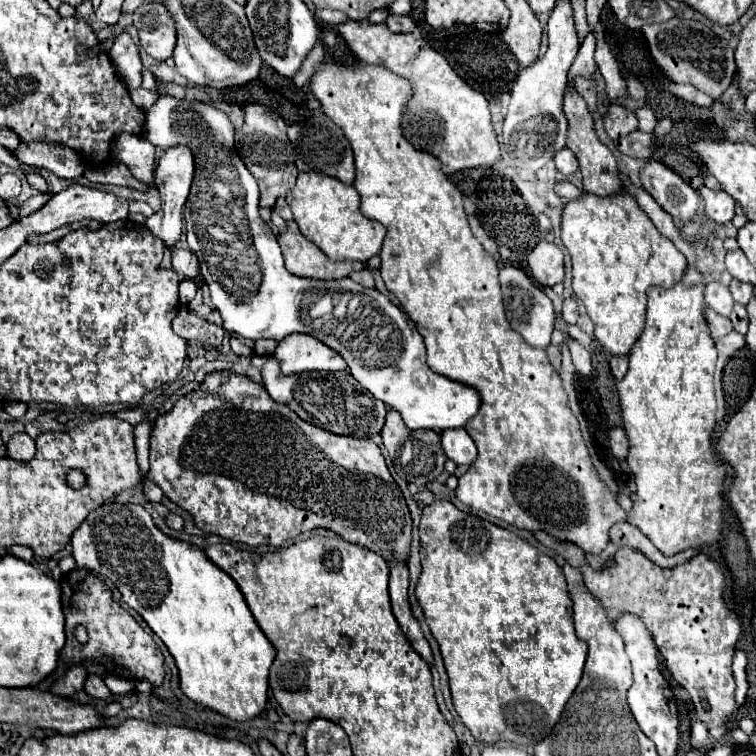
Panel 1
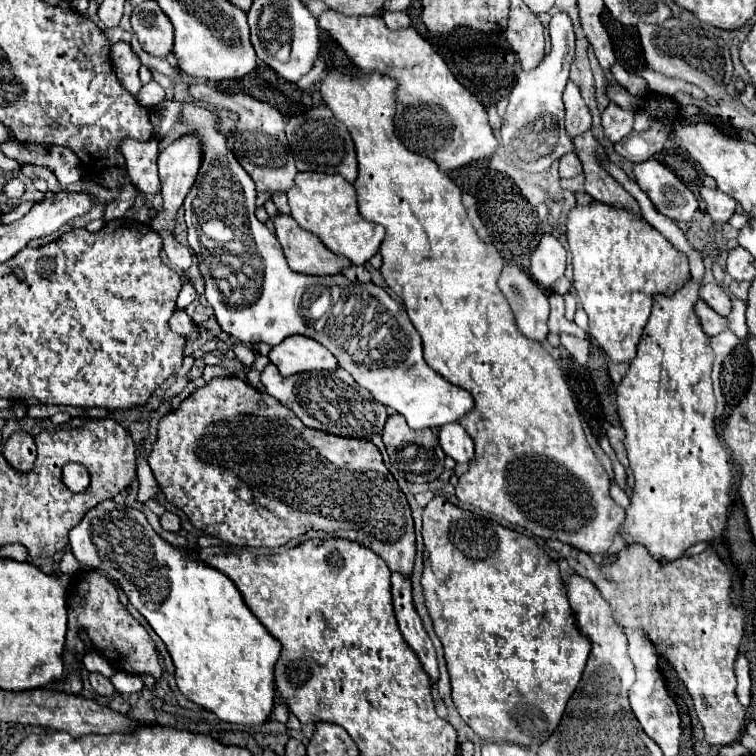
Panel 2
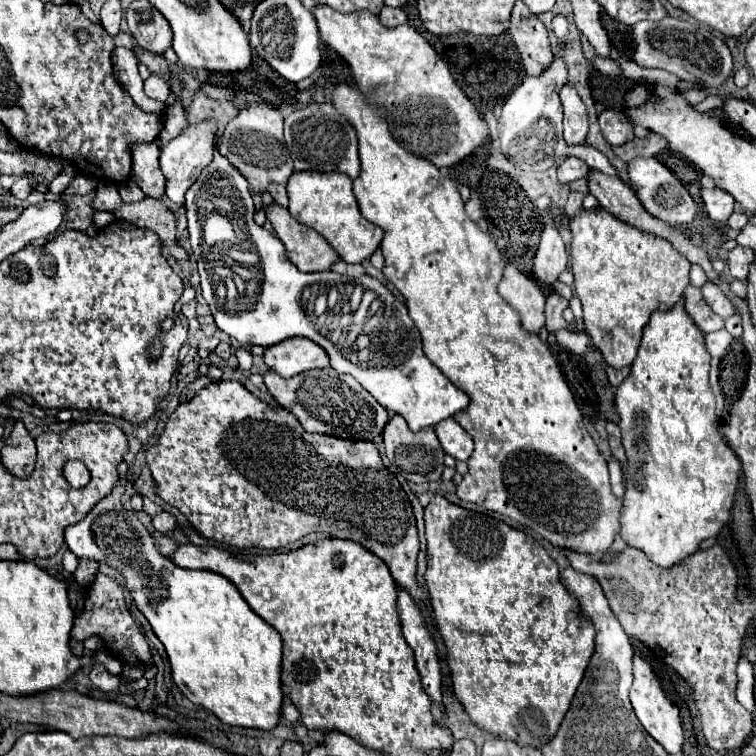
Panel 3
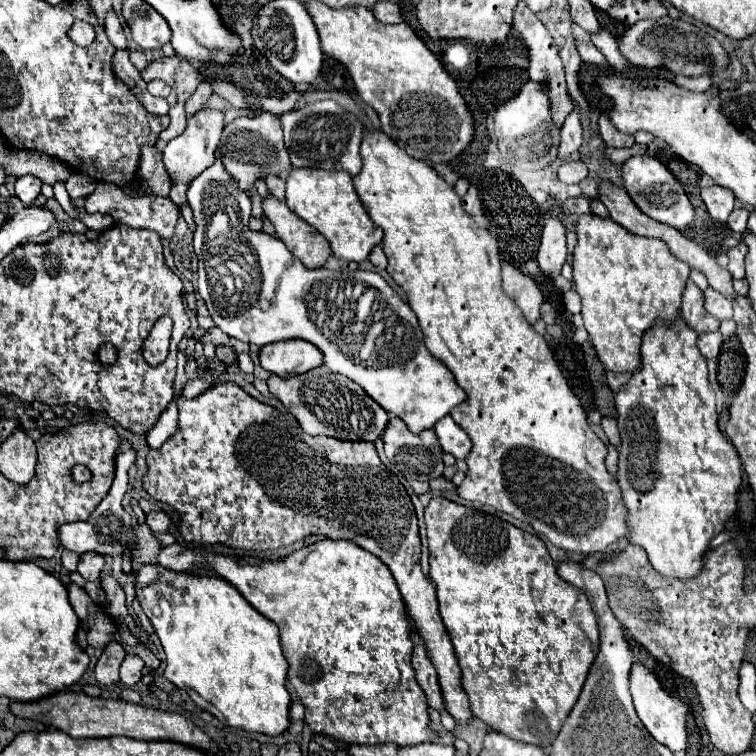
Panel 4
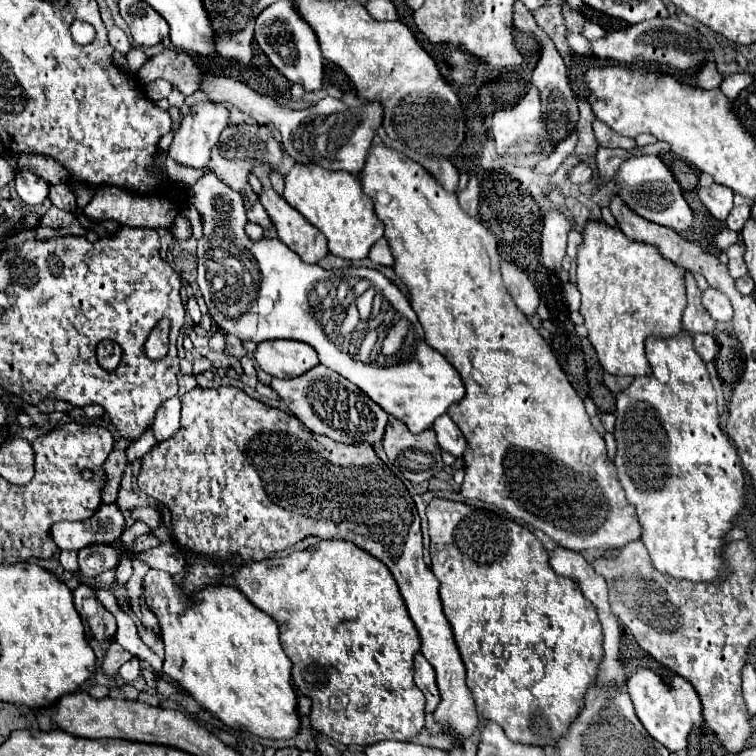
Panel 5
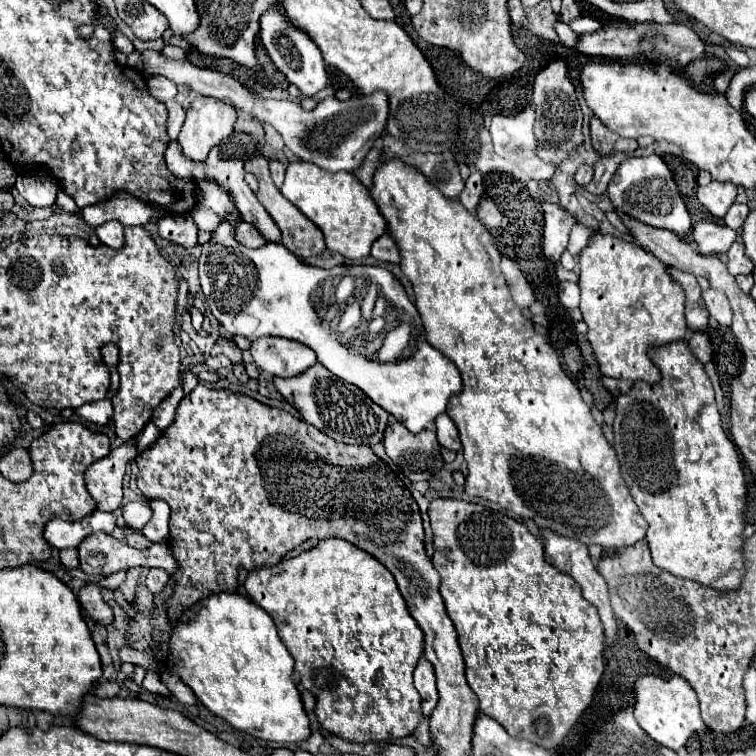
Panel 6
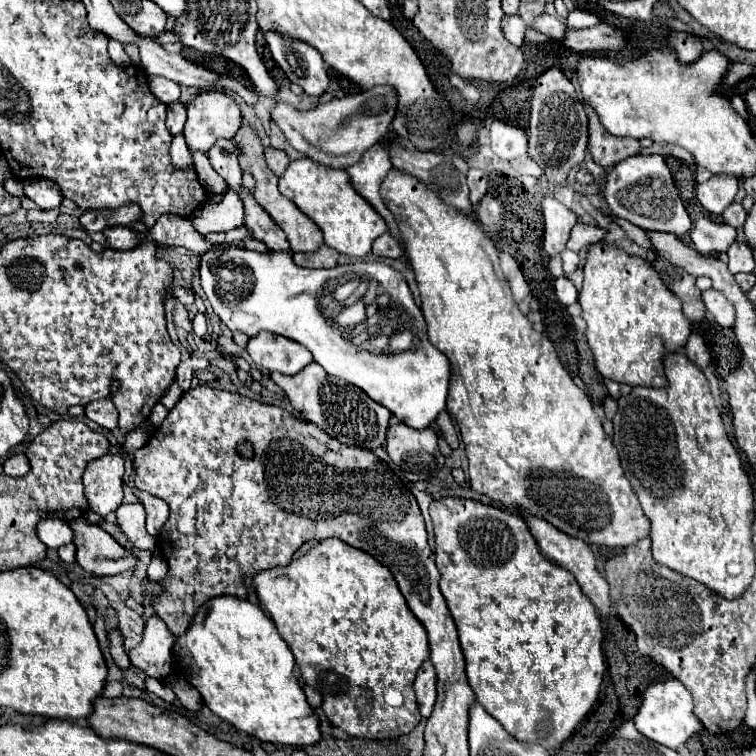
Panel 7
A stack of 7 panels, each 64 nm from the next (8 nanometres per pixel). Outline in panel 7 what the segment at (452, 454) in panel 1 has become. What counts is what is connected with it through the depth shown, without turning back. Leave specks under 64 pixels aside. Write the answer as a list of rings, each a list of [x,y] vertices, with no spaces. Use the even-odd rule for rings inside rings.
[[[440,412],[440,414],[438,414],[438,418],[436,418],[436,424],[438,424],[438,428],[440,428],[442,438],[450,444],[450,448],[458,448],[460,440],[458,440],[456,428],[454,428],[454,424],[452,424],[452,420],[450,420],[448,412]]]

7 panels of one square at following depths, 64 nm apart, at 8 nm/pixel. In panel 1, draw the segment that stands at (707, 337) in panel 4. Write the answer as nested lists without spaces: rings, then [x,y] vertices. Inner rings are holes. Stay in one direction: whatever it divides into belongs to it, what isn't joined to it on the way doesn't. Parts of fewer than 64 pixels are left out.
[[[730,332],[728,336],[724,336],[722,340],[716,342],[718,352],[720,354],[728,354],[728,356],[738,352],[738,350],[742,350],[744,346],[746,346],[746,340],[744,340],[744,336],[740,332]]]

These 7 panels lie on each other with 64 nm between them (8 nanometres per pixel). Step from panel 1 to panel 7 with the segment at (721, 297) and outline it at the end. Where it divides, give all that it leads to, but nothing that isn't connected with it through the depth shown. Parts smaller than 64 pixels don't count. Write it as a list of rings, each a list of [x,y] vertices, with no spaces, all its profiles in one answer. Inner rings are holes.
[[[706,290],[706,292],[702,292],[702,300],[706,304],[706,310],[714,314],[714,318],[720,326],[732,326],[734,324],[734,308],[722,292]]]

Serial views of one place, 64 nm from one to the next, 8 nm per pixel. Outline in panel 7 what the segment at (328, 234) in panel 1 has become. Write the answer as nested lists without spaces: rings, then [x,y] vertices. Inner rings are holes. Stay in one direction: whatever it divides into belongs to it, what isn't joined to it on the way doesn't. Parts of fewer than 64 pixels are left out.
[[[300,158],[288,164],[280,178],[280,194],[292,200],[324,232],[326,246],[340,254],[364,258],[370,254],[372,242],[388,230],[382,216],[378,216],[378,212],[356,192],[346,170],[330,170],[310,158]]]

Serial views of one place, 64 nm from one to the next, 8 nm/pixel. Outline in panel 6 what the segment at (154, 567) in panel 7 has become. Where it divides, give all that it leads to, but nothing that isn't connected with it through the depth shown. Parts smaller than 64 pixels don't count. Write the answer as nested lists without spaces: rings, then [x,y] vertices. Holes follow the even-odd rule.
[[[150,569],[146,576],[146,586],[148,586],[148,590],[154,594],[154,596],[158,596],[162,590],[164,590],[164,586],[168,584],[168,574],[164,572],[162,569]]]

